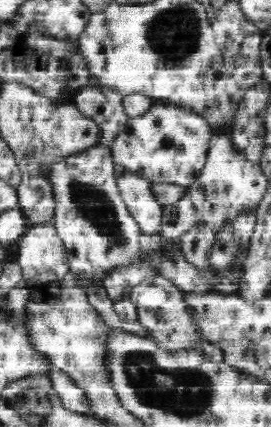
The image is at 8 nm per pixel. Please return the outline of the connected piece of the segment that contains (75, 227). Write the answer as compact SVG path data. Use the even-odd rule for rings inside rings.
M94 145L52 165L55 190L54 212L57 233L67 252L69 272L82 284L103 280L118 267L131 267L152 260L156 272L170 279L185 292L209 292L212 285L204 283L182 251L172 246L172 239L161 233L142 232L117 187L111 147Z

